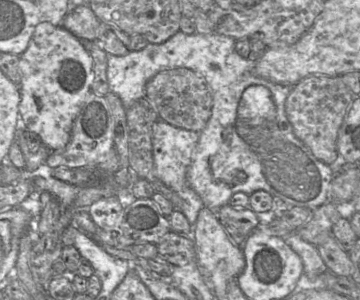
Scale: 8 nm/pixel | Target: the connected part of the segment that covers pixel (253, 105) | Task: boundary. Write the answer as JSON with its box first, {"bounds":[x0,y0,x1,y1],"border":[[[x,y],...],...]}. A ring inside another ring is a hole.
{"bounds":[107,30,334,211],"border":[[[180,30],[163,43],[148,43],[143,49],[139,51],[130,51],[128,54],[123,56],[108,54],[107,79],[109,89],[121,99],[124,107],[128,109],[134,102],[146,96],[145,88],[147,82],[160,71],[176,67],[189,68],[195,71],[206,80],[213,98],[211,117],[206,127],[200,132],[199,141],[193,154],[191,165],[187,171],[188,183],[201,197],[205,207],[212,211],[218,211],[221,207],[229,203],[230,198],[235,193],[243,192],[251,195],[258,190],[264,190],[274,198],[279,198],[293,207],[304,207],[311,210],[321,207],[328,201],[329,184],[334,173],[330,169],[329,165],[317,159],[311,150],[294,134],[292,125],[285,112],[285,101],[293,86],[274,83],[265,78],[259,77],[254,71],[256,61],[240,56],[235,50],[235,44],[236,40],[234,38],[223,34],[201,34],[198,32],[194,34],[186,34]]]}

